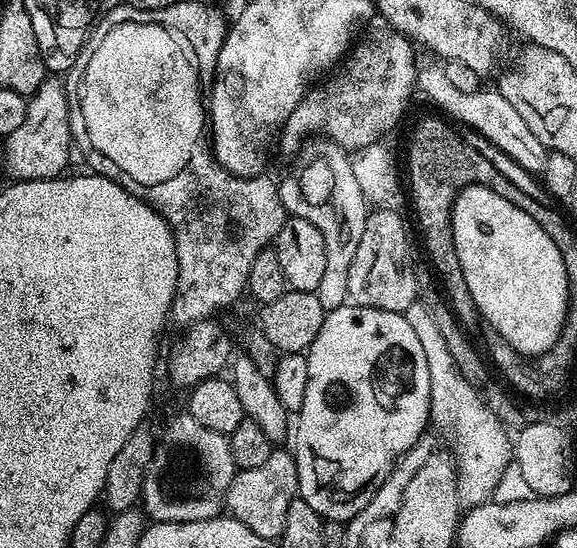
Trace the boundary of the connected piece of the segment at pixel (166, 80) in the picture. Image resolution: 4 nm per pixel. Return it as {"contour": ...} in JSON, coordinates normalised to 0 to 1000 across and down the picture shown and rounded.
{"contour":[[[248,36],[239,44],[198,47],[154,100],[142,206],[153,226],[156,201],[153,241],[159,266],[179,277],[182,286],[192,286],[222,321],[236,323],[250,336],[295,332],[321,307],[336,263],[352,250],[357,234],[357,193],[352,173],[350,179],[347,175],[347,137],[321,82],[286,47]]]}

